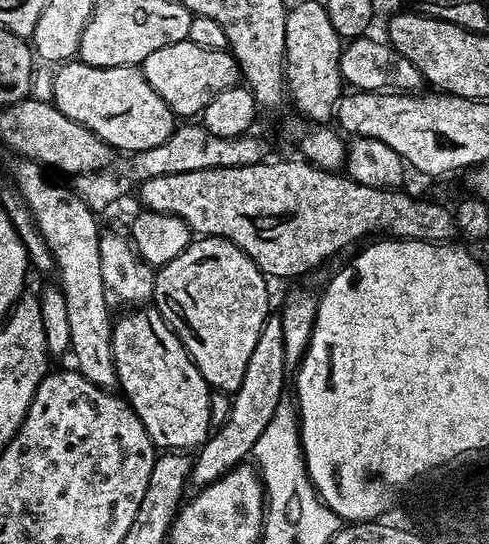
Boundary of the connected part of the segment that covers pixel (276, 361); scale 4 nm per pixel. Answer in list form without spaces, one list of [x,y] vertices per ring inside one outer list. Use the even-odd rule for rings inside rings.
[[[271,313],[261,330],[255,351],[248,360],[243,383],[233,393],[231,412],[226,422],[217,427],[213,434],[199,447],[191,463],[190,481],[196,488],[207,486],[222,478],[228,471],[245,461],[252,453],[256,440],[263,435],[282,397],[284,384],[288,382],[288,367],[284,356],[284,332],[279,313]]]

